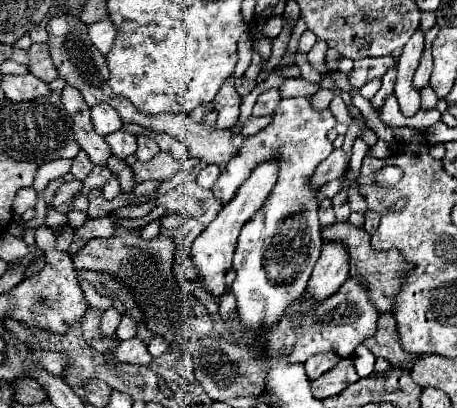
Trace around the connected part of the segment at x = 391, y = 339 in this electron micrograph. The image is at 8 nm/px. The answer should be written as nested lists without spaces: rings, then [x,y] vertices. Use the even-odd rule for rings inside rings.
[[[382,313],[378,321],[378,333],[364,341],[364,345],[376,355],[390,361],[392,367],[406,367],[416,361],[420,355],[410,355],[402,349],[400,339],[396,337],[396,319],[390,313]]]

